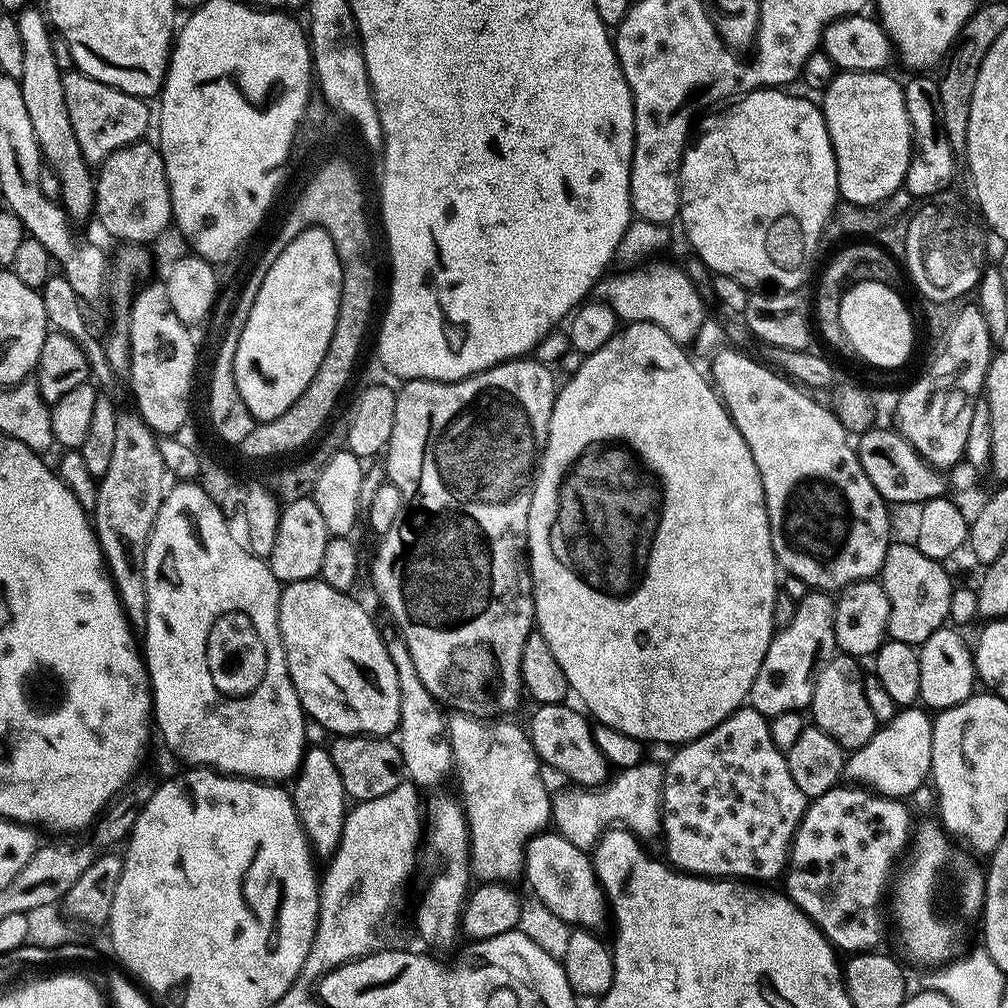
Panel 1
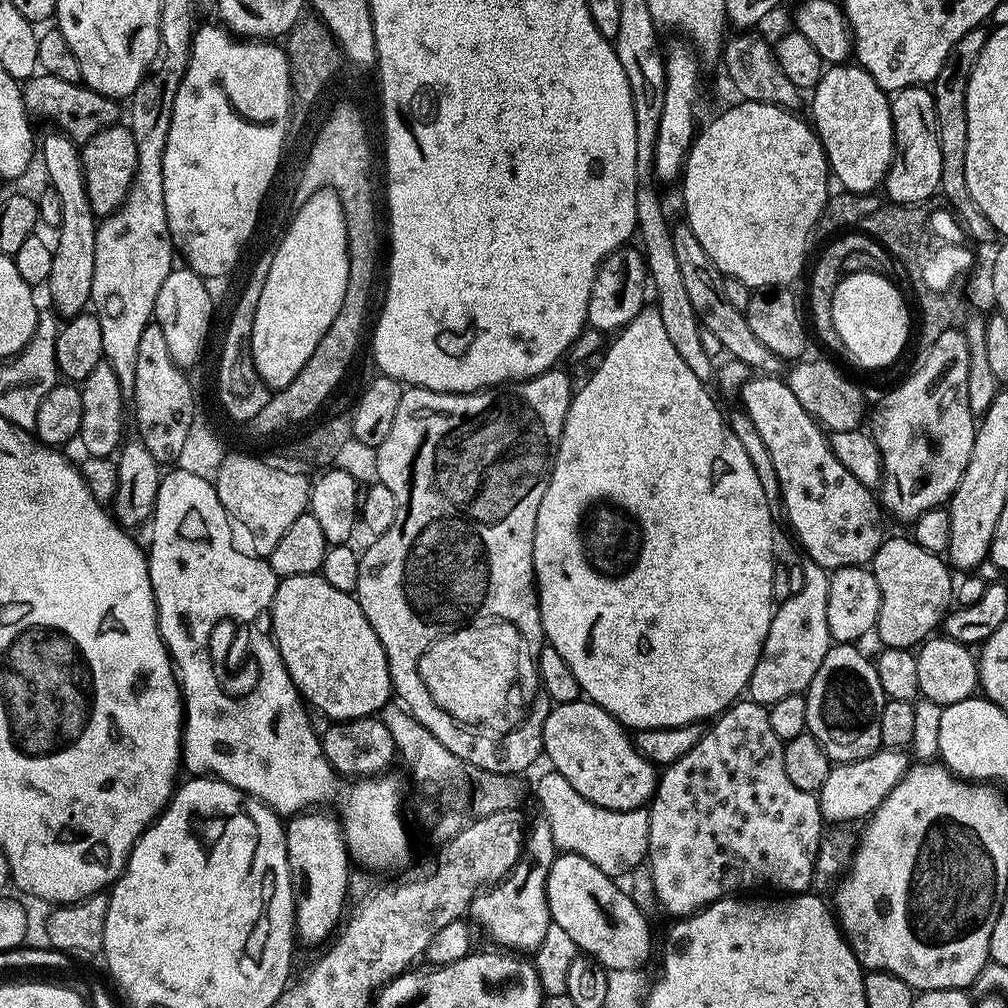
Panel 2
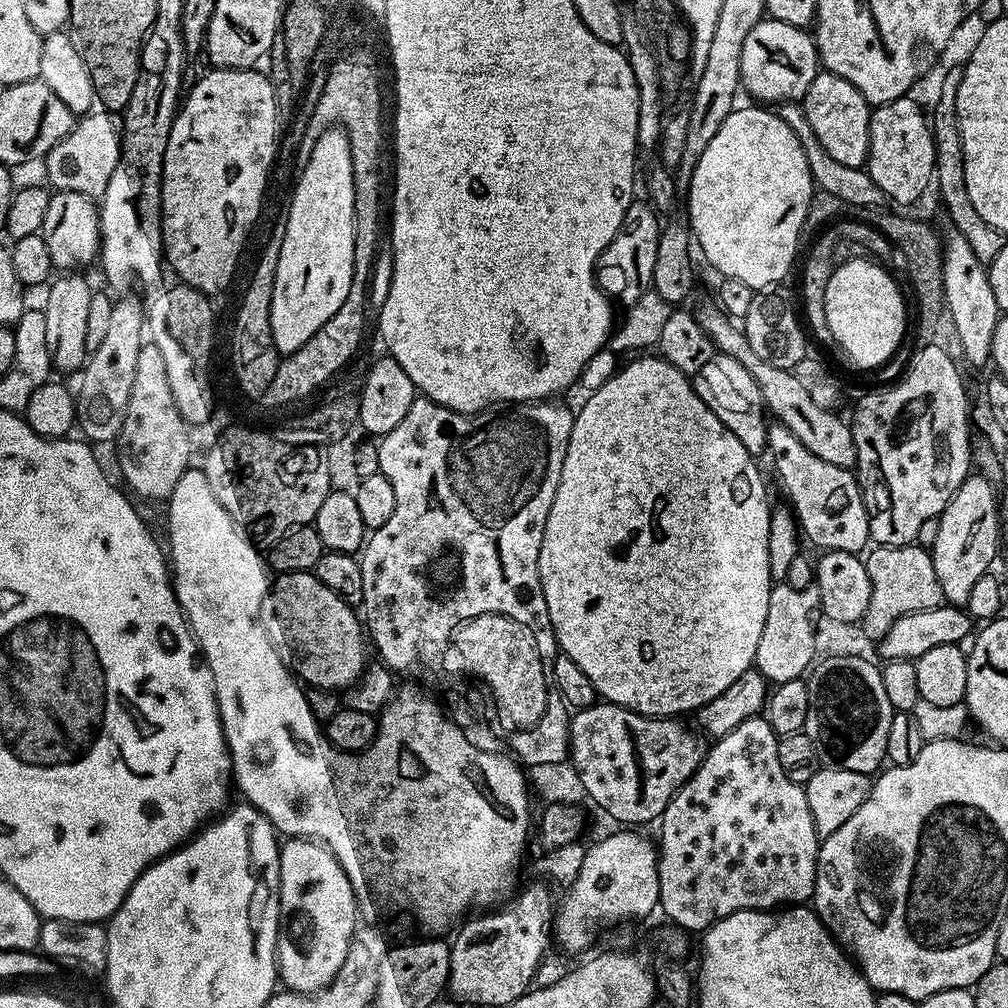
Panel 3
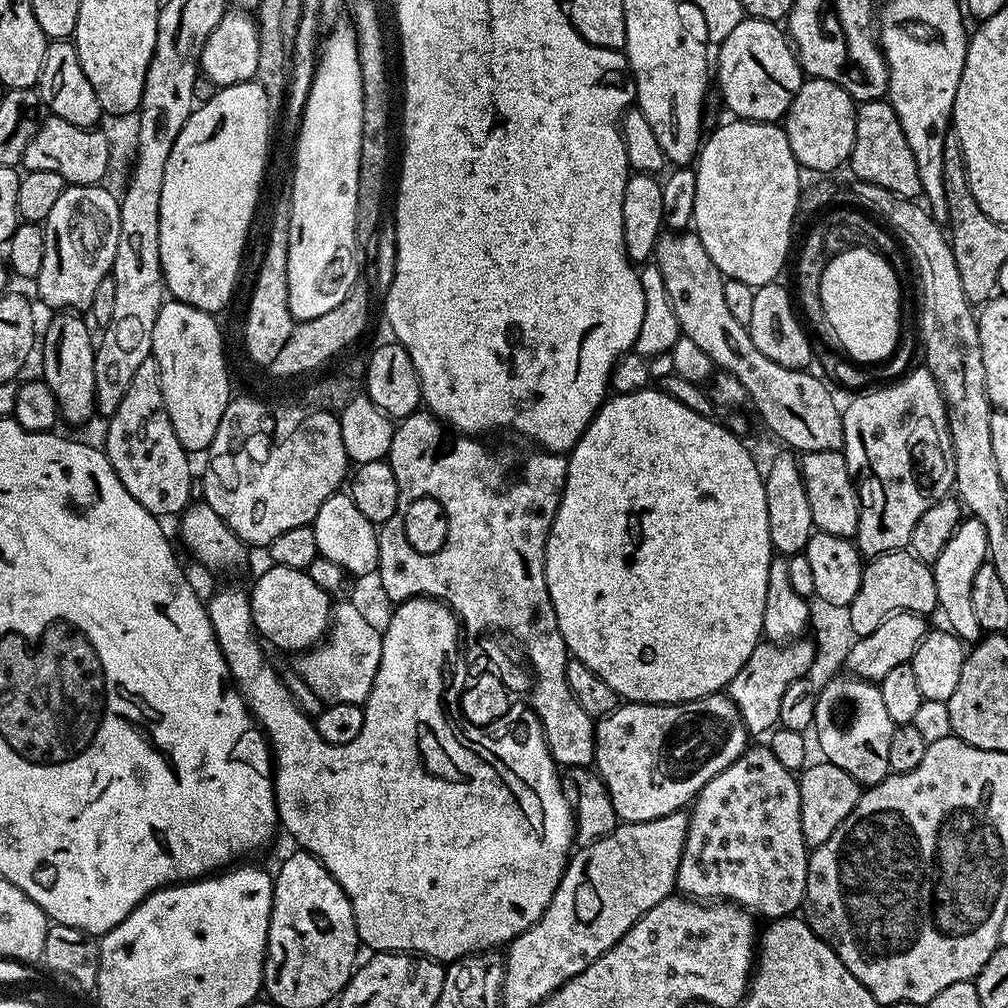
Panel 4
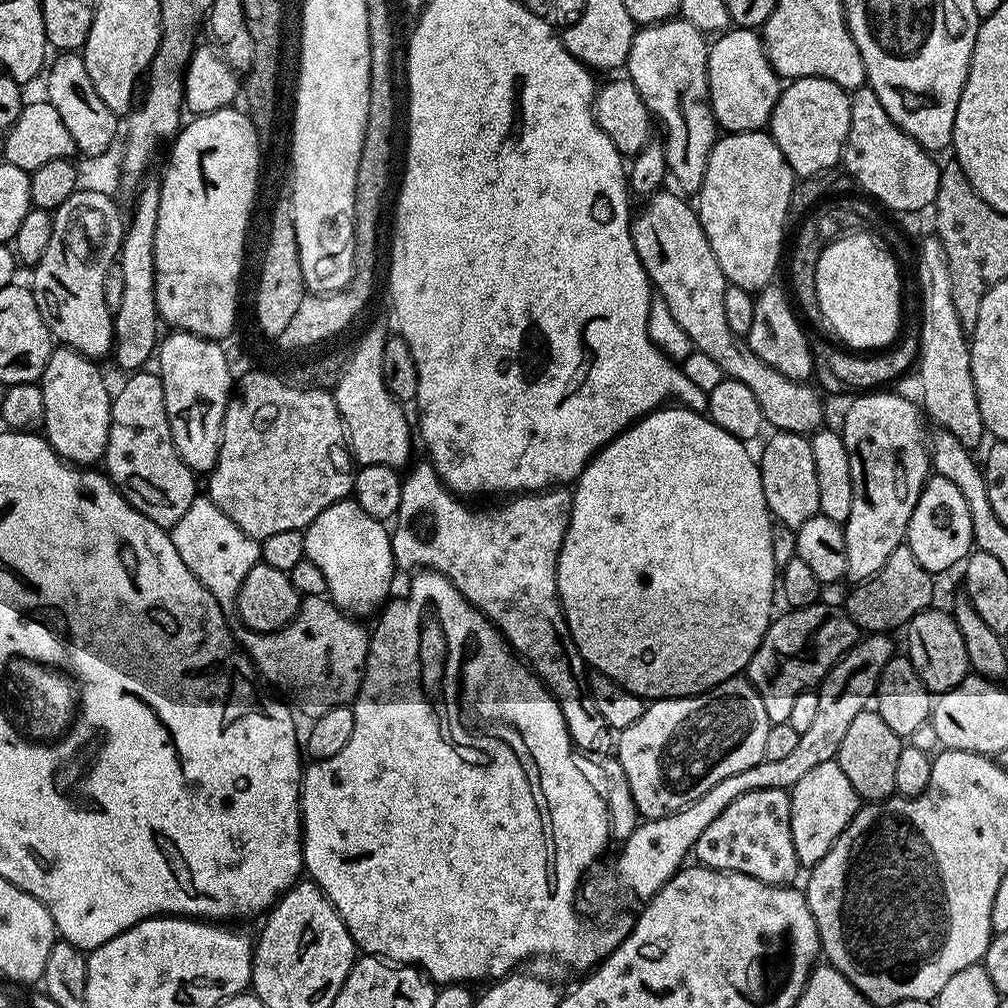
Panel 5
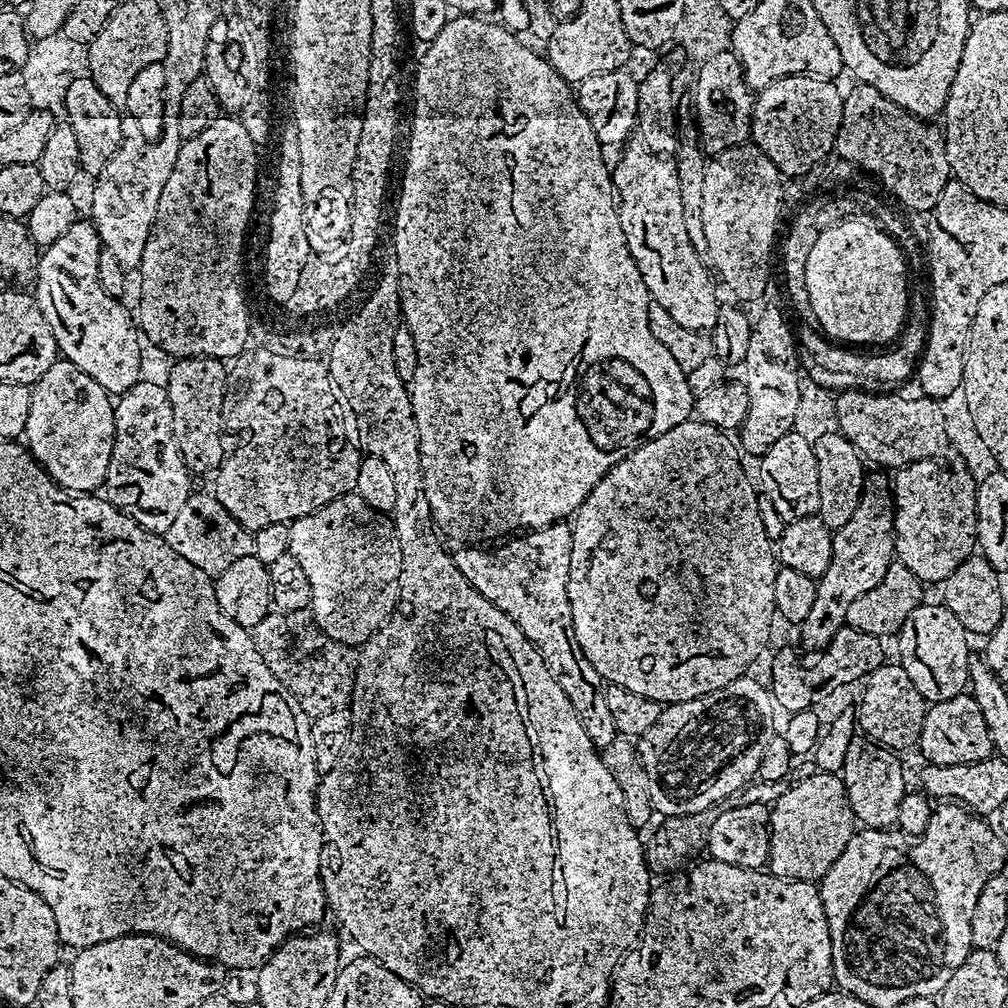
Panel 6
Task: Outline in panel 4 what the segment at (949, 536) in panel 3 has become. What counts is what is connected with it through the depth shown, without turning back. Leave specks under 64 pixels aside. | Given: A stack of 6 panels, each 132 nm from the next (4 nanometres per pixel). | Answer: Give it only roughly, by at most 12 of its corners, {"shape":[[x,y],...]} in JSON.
{"shape":[[964,518],[930,566],[939,615],[957,638],[979,641],[974,574],[986,526]]}

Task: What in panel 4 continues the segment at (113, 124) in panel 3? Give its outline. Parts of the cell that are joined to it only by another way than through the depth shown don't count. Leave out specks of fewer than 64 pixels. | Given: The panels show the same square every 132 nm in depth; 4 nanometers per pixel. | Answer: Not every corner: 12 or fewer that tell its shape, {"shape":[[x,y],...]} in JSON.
{"shape":[[49,115],[23,167],[100,184],[112,148],[99,127]]}

